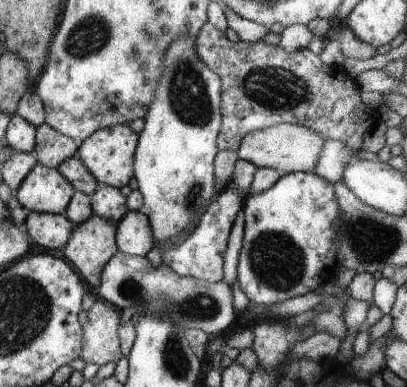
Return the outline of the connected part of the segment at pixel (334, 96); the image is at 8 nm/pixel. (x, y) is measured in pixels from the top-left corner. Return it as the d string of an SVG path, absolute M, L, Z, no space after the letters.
M211 22L203 25L199 35L194 38L195 50L200 54L201 61L204 61L213 73L218 74L223 82L221 96L223 127L219 136L219 147L222 150L236 152L248 133L283 123L311 127L327 139L339 140L351 149L360 150L363 145L363 135L369 133L381 121L380 112L377 109L367 109L363 105L363 101L359 99L359 89L353 83L353 79L339 71L342 67L325 65L320 55L312 50L302 49L289 53L281 49L279 44L267 44L263 41L239 40L235 43L229 40L224 30L217 29L217 26Z

